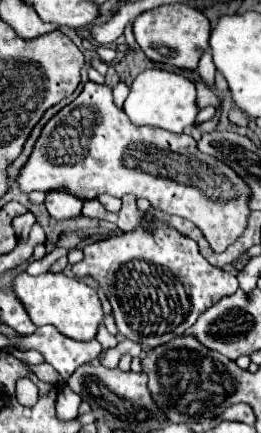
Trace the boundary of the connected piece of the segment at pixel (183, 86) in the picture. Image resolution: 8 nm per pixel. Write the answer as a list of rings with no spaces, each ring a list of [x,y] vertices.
[[[148,68],[134,78],[130,94],[124,102],[124,112],[136,126],[158,126],[174,134],[180,134],[188,126],[194,126],[196,116],[200,112],[196,104],[196,86],[182,74]]]

